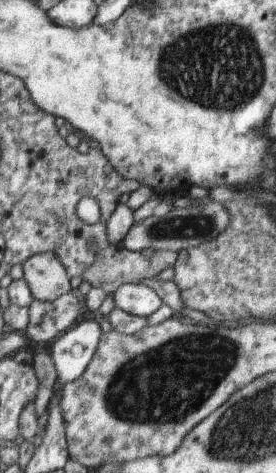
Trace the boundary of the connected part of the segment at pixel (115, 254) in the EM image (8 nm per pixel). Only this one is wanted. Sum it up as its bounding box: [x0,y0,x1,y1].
[81,244,180,294]

